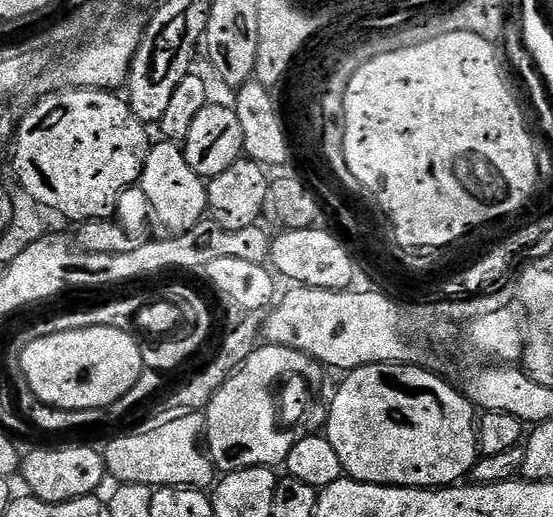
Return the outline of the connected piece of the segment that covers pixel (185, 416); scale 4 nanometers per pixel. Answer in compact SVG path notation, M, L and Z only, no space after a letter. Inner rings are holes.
M185 410L174 416L177 416L174 420L150 432L129 432L115 437L103 448L106 473L112 479L114 476L117 484L146 484L154 490L163 487L208 489L214 483L215 469L203 451L205 417L197 410Z

